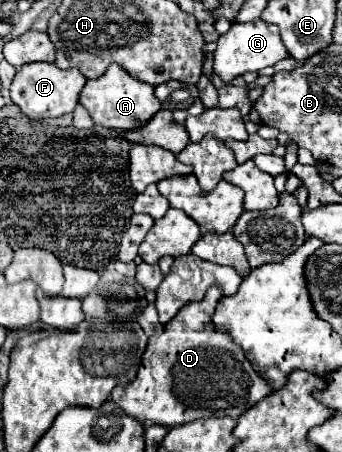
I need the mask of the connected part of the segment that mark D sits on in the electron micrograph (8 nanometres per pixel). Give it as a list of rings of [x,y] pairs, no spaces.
[[[203,301],[187,303],[161,335],[149,337],[139,373],[133,383],[113,389],[113,401],[141,423],[159,423],[177,427],[203,417],[239,419],[247,409],[271,393],[271,387],[253,369],[245,351],[231,335],[215,329],[209,317],[203,317]]]

